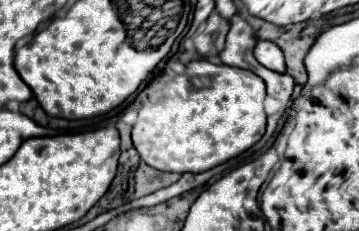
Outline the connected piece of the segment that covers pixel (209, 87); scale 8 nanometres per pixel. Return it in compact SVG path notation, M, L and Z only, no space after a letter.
M206 59L192 61L186 65L186 71L182 75L176 75L146 103L142 103L138 121L132 129L132 143L142 161L158 171L202 173L244 153L262 139L266 131L264 99L264 81L260 81L260 77L256 77L252 71L244 71L240 67L230 67L224 63L216 65Z

